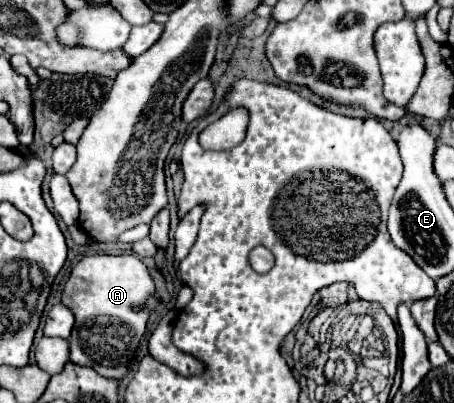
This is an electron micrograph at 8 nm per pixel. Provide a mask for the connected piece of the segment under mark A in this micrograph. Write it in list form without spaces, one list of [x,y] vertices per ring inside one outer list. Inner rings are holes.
[[[98,254],[98,256],[82,258],[74,266],[74,270],[62,290],[62,304],[68,306],[76,318],[72,336],[68,338],[70,360],[80,366],[94,368],[104,378],[124,378],[128,372],[128,364],[134,358],[136,348],[146,332],[146,322],[148,322],[150,312],[146,310],[144,304],[152,294],[154,294],[154,280],[138,256],[134,256],[134,254],[122,254],[122,256]]]

